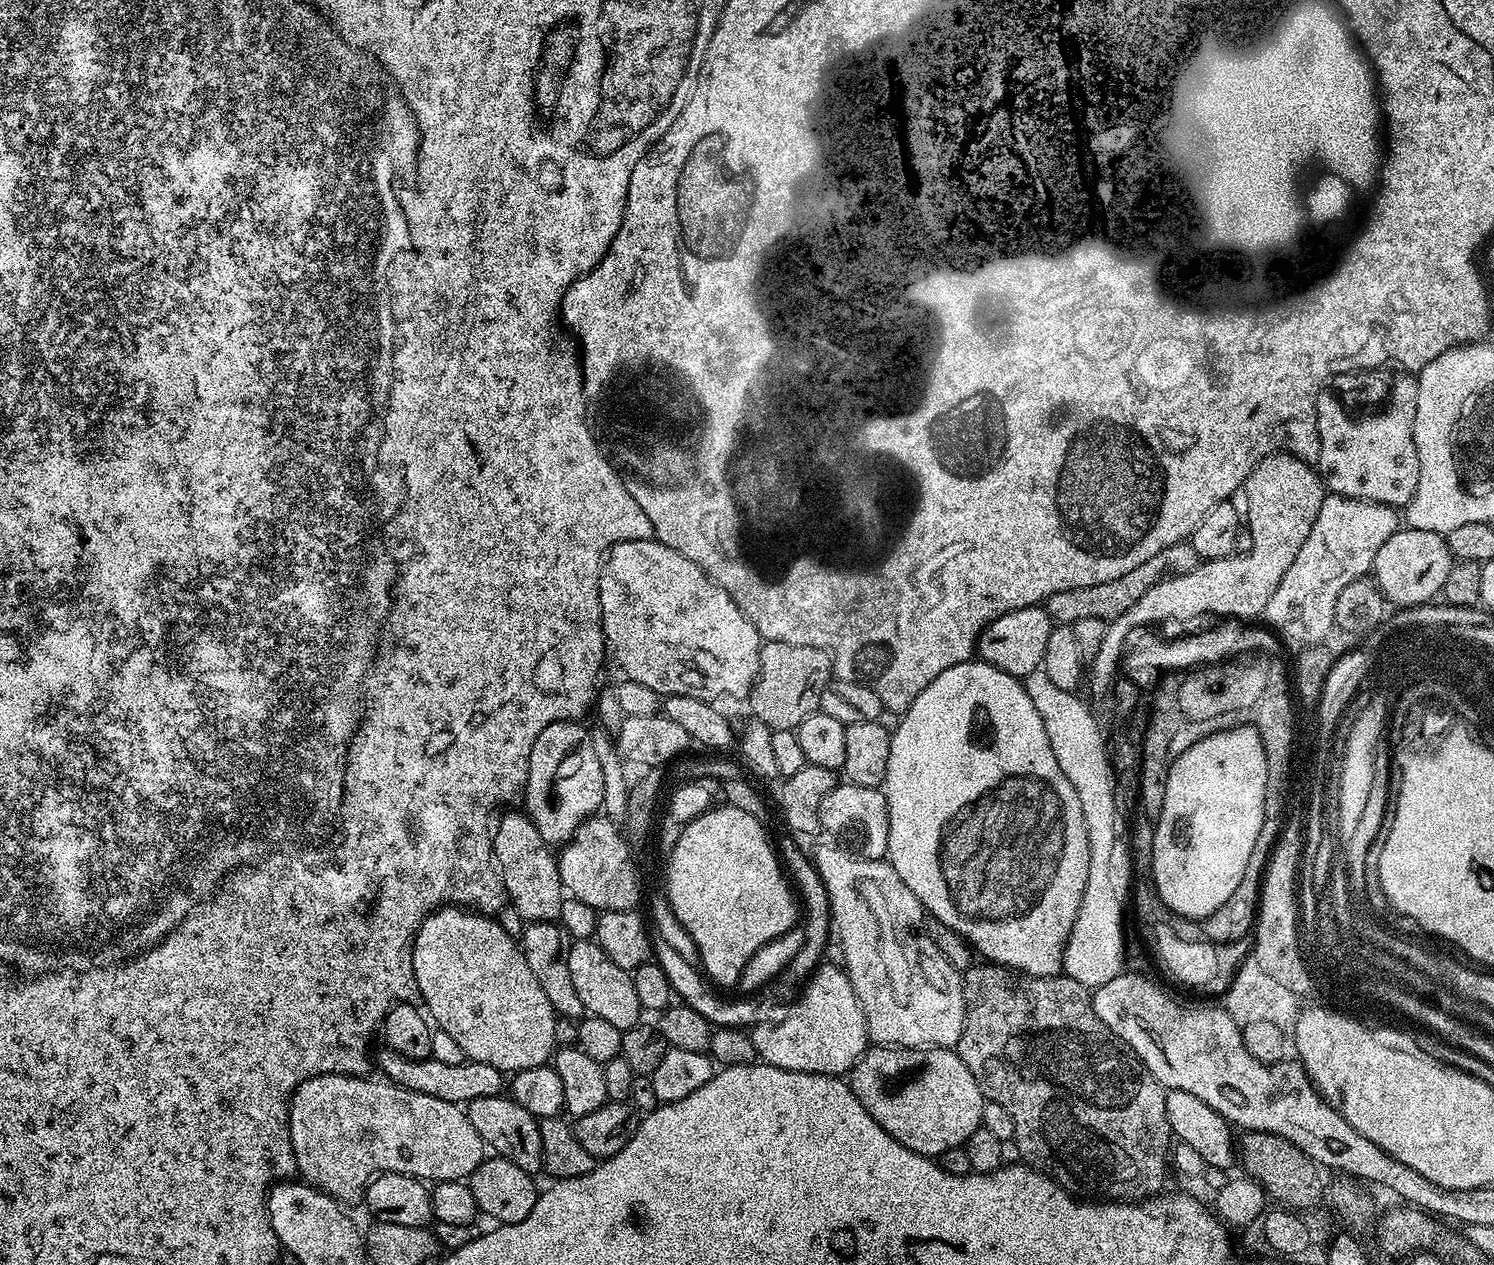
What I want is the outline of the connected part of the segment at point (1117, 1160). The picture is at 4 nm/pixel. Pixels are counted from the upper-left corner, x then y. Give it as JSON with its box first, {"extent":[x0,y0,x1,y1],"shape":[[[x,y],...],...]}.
{"extent":[954,962,1174,1202],"shape":[[[991,962],[973,963],[972,967],[963,973],[962,979],[964,982],[964,1029],[960,1035],[960,1041],[956,1043],[954,1051],[960,1055],[962,1062],[966,1062],[966,1066],[970,1066],[970,1074],[976,1076],[976,1081],[979,1082],[980,1090],[984,1093],[985,1097],[999,1104],[1005,1104],[1010,1110],[1010,1114],[1014,1118],[1014,1139],[1018,1144],[1018,1150],[1021,1151],[1021,1161],[1035,1168],[1037,1172],[1042,1172],[1045,1176],[1052,1177],[1056,1183],[1061,1184],[1066,1191],[1071,1192],[1072,1195],[1077,1198],[1103,1198],[1108,1202],[1135,1202],[1149,1196],[1157,1195],[1157,1193],[1163,1189],[1160,1187],[1164,1184],[1164,1175],[1170,1172],[1170,1145],[1174,1140],[1172,1127],[1166,1118],[1166,1098],[1168,1097],[1168,1092],[1157,1082],[1154,1078],[1154,1074],[1150,1074],[1150,1070],[1146,1070],[1144,1063],[1128,1049],[1128,1045],[1125,1044],[1123,1040],[1119,1040],[1117,1036],[1104,1025],[1102,1018],[1098,1018],[1098,1014],[1094,1014],[1094,1010],[1092,1009],[1092,992],[1090,989],[1086,986],[1082,986],[1082,982],[1074,982],[1074,978],[1063,974],[1057,974],[1055,976],[1029,976],[1024,974],[1019,976],[1013,972],[1012,969],[1003,968],[1001,964],[993,964]]]}

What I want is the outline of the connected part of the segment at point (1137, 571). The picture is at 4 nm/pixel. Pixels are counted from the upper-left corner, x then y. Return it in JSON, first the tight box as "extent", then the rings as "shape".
{"extent":[1042,542,1198,624],"shape":[[[1185,542],[1166,546],[1166,550],[1158,550],[1154,558],[1146,558],[1142,566],[1134,566],[1122,574],[1122,578],[1114,578],[1114,582],[1098,582],[1098,586],[1078,586],[1074,590],[1058,590],[1058,594],[1050,594],[1042,607],[1050,614],[1056,624],[1071,624],[1078,618],[1098,618],[1105,622],[1117,620],[1130,606],[1134,606],[1146,590],[1150,590],[1159,580],[1167,580],[1169,576],[1181,576],[1194,570],[1198,563],[1196,551],[1191,543]]]}

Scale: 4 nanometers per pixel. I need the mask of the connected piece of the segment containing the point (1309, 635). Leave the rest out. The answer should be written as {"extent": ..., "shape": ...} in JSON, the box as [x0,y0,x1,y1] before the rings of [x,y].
{"extent":[1262,494,1398,646],"shape":[[[1335,494],[1325,495],[1322,510],[1314,518],[1314,527],[1306,537],[1298,558],[1278,582],[1278,590],[1262,613],[1265,620],[1285,641],[1293,640],[1297,646],[1323,645],[1334,632],[1336,619],[1334,605],[1338,593],[1355,580],[1363,580],[1372,571],[1372,563],[1382,550],[1386,538],[1398,530],[1398,512],[1386,504],[1355,500]]]}

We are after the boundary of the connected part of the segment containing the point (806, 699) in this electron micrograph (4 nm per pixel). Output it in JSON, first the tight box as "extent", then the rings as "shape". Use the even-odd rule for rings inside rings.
{"extent":[746,640,833,733],"shape":[[[769,640],[760,646],[760,675],[756,677],[751,692],[746,697],[746,703],[752,707],[751,715],[761,720],[772,729],[773,733],[791,733],[810,714],[818,711],[822,690],[826,690],[829,680],[833,679],[832,660],[814,646],[794,646],[790,642],[774,642]]]}

